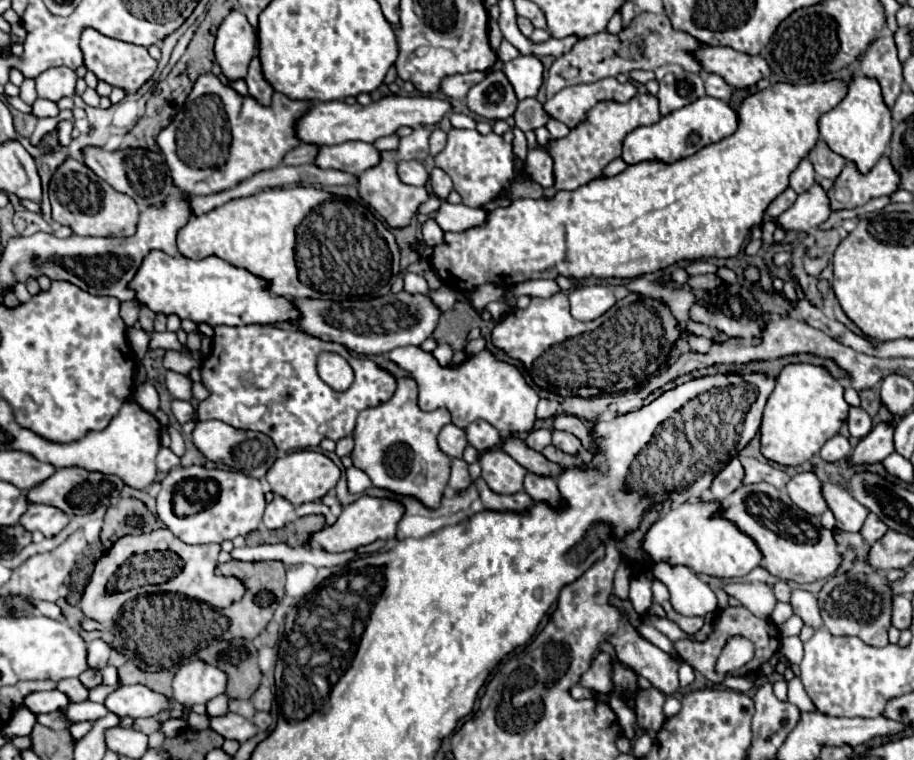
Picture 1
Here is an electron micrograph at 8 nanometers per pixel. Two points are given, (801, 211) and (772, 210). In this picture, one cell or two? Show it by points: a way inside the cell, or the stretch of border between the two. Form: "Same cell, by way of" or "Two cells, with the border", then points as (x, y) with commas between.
Two cells, with the border (776, 221), (781, 213), (784, 213), (789, 207), (793, 206), (798, 194)

